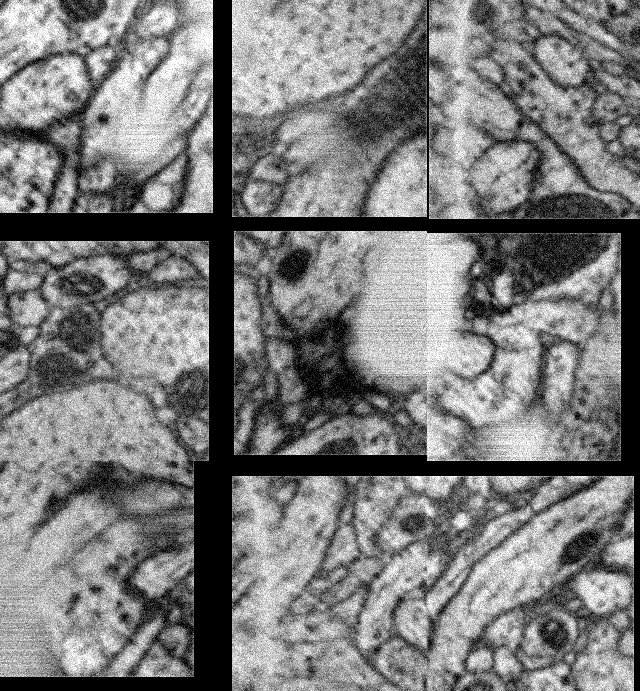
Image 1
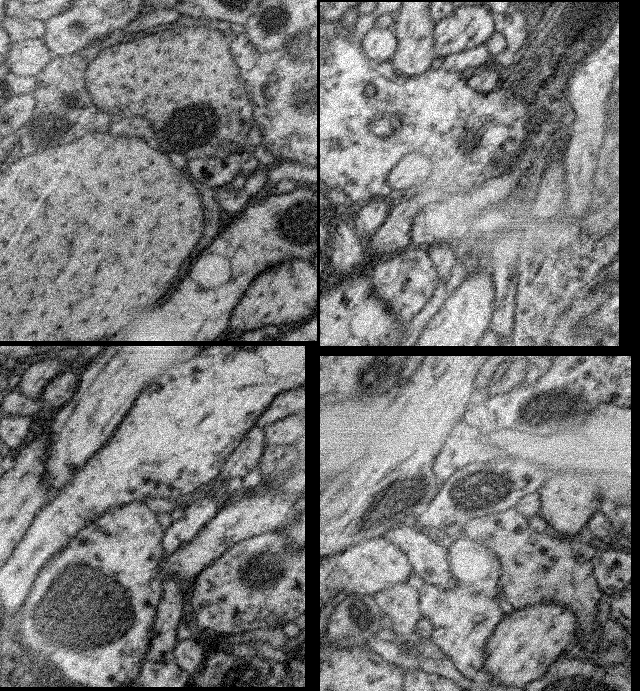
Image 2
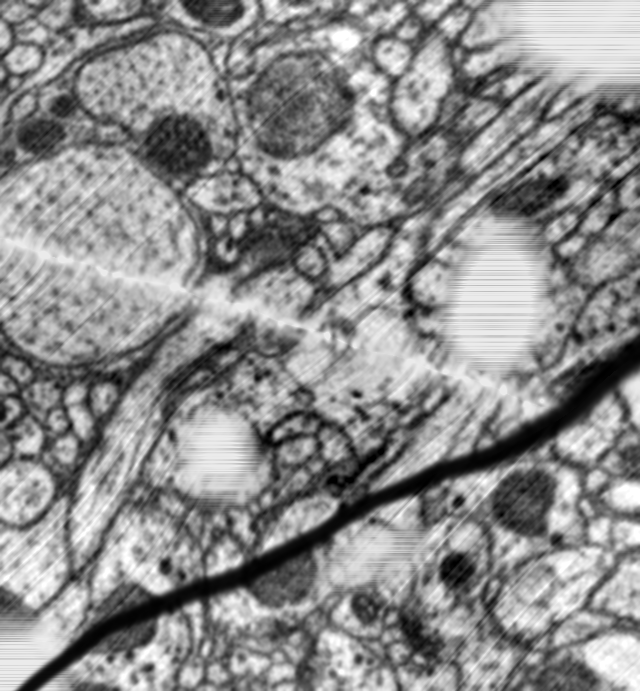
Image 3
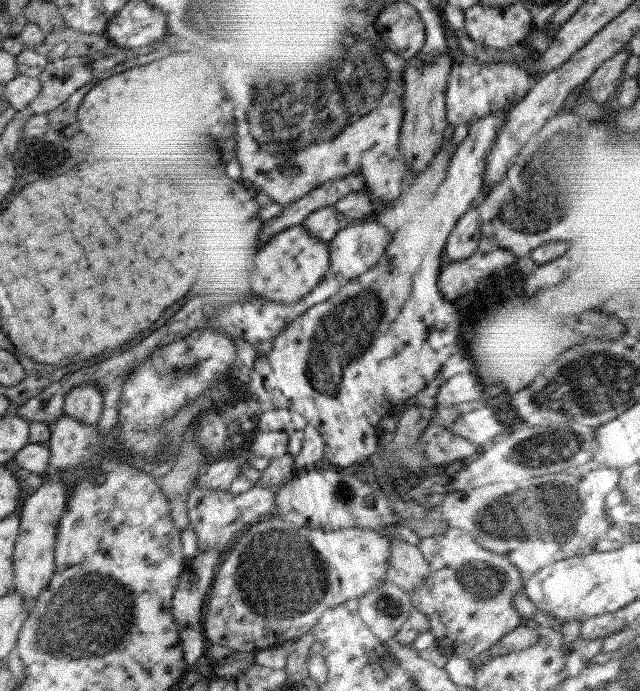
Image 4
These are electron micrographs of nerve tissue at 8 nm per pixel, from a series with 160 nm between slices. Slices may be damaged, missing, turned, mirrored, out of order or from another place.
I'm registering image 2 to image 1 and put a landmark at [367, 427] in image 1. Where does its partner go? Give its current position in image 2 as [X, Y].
[324, 198]

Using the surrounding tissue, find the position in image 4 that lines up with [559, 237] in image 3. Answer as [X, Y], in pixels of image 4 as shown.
[557, 248]

